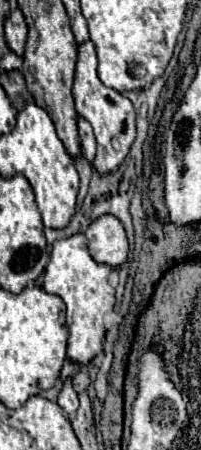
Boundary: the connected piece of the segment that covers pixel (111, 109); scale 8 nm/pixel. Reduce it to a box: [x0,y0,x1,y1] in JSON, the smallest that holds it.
[73,41,135,177]

